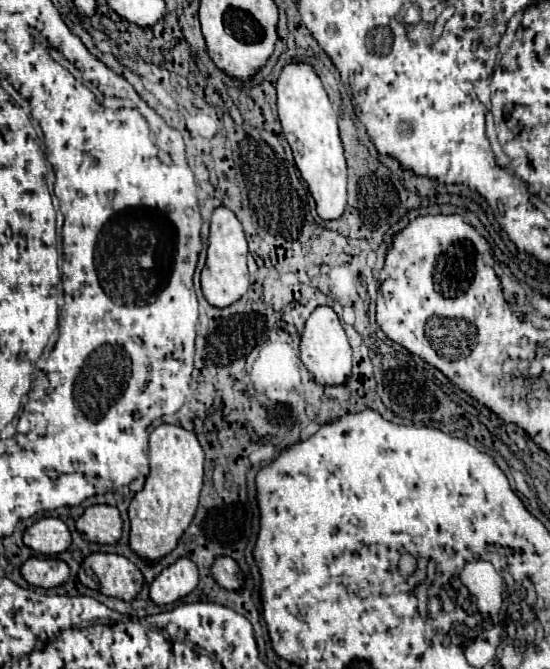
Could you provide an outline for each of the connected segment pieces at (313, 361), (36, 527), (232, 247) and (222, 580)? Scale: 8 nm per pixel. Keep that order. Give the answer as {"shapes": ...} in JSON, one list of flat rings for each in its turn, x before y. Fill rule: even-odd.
{"shapes":[[[318,306,306,320,306,328,302,332,302,342,300,342,300,356,302,356,304,366,312,372,316,382,338,384,350,376,352,348,348,344,346,332,344,332,336,312,330,306]],[[44,516,26,528,24,544,46,556,60,554,70,546,70,530,62,520]],[[226,206,216,208,210,220,208,258,202,270,202,292,212,306,226,308,246,294,246,290,250,288,246,258,248,258,248,244,246,244,246,236,244,236,240,220,234,216,230,208]],[[218,556,214,560,214,564,212,564,212,576,226,590,238,590,242,586,242,582,240,582,240,568,228,556]]]}

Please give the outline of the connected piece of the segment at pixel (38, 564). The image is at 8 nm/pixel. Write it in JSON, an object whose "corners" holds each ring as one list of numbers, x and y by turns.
{"corners":[[28,558,20,568,22,578,40,588,54,588,68,580,70,568,66,562,56,558]]}

